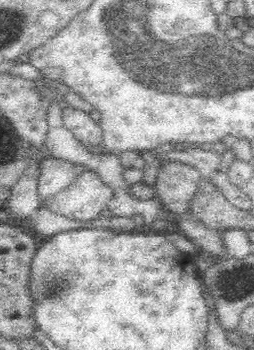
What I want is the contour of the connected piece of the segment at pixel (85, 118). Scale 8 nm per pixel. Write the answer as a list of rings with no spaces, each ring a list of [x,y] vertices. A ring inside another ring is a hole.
[[[65,106],[63,110],[63,126],[69,130],[85,148],[89,146],[99,146],[101,142],[101,132],[97,128],[97,122],[93,120],[91,114],[83,110],[75,110]]]

